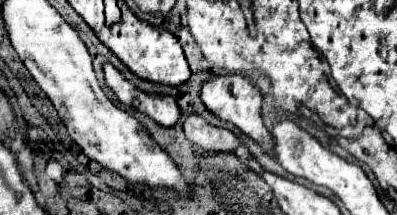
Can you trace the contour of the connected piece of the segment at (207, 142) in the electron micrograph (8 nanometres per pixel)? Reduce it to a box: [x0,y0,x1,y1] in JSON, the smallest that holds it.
[183,113,239,153]

